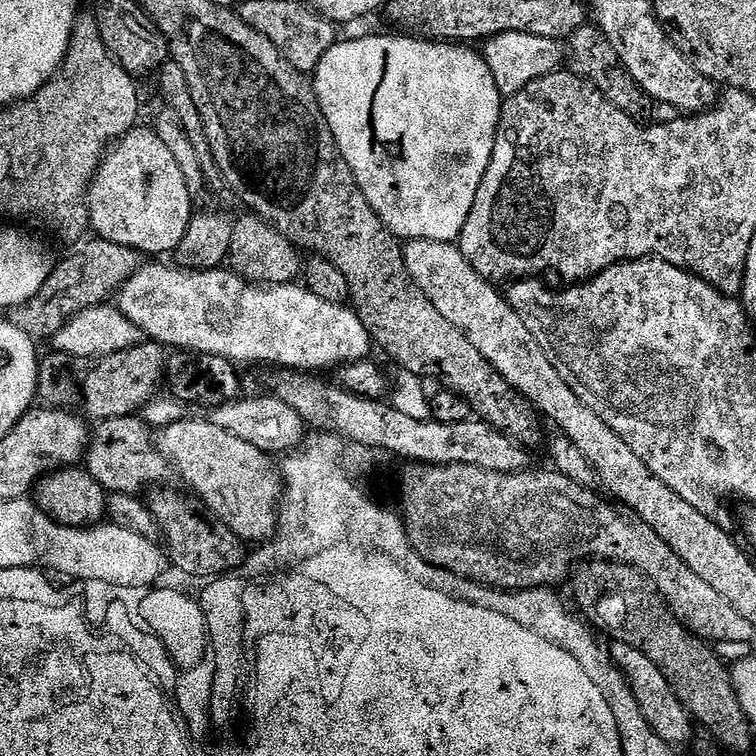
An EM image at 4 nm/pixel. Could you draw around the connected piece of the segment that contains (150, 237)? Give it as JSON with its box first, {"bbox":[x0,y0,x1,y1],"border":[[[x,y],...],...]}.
{"bbox":[86,126,194,254],"border":[[[137,126],[132,131],[121,136],[111,145],[110,151],[103,157],[102,163],[96,169],[96,175],[86,192],[88,205],[88,224],[96,231],[101,240],[109,240],[123,248],[130,248],[137,254],[144,252],[175,253],[176,247],[182,242],[186,230],[192,221],[194,205],[192,195],[186,186],[186,178],[166,142],[158,138],[148,126]]]}

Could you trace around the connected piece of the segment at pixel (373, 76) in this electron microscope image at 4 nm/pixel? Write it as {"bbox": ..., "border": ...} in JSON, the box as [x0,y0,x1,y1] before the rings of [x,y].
{"bbox":[314,36,502,244],"border":[[[364,36],[361,40],[344,40],[332,44],[326,54],[322,54],[322,62],[318,62],[314,73],[314,91],[316,101],[330,126],[340,147],[340,155],[350,166],[356,184],[362,190],[370,206],[378,214],[385,228],[401,241],[433,240],[443,244],[453,243],[466,226],[466,218],[470,218],[470,210],[474,206],[474,198],[478,198],[478,186],[482,186],[482,178],[490,166],[490,158],[494,154],[496,131],[500,125],[500,109],[502,97],[494,82],[494,74],[484,61],[483,55],[476,52],[475,47],[461,46],[456,42],[431,42],[415,40],[412,36]]]}

